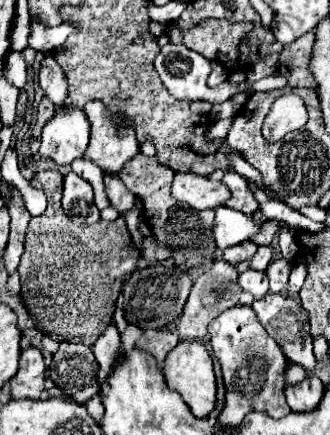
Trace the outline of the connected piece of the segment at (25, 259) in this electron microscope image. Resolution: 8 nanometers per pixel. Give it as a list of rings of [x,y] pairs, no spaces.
[[[36,171],[34,179],[42,183],[42,191],[48,197],[48,207],[40,217],[32,217],[26,233],[26,249],[18,267],[20,285],[22,285],[22,303],[28,309],[34,327],[44,335],[52,337],[54,341],[68,341],[68,343],[82,343],[92,347],[98,337],[106,331],[112,323],[116,299],[122,291],[122,277],[128,277],[136,271],[138,265],[138,251],[134,249],[132,237],[126,229],[124,217],[120,215],[116,221],[100,219],[94,225],[72,223],[70,217],[60,207],[62,195],[62,175],[58,171]]]

